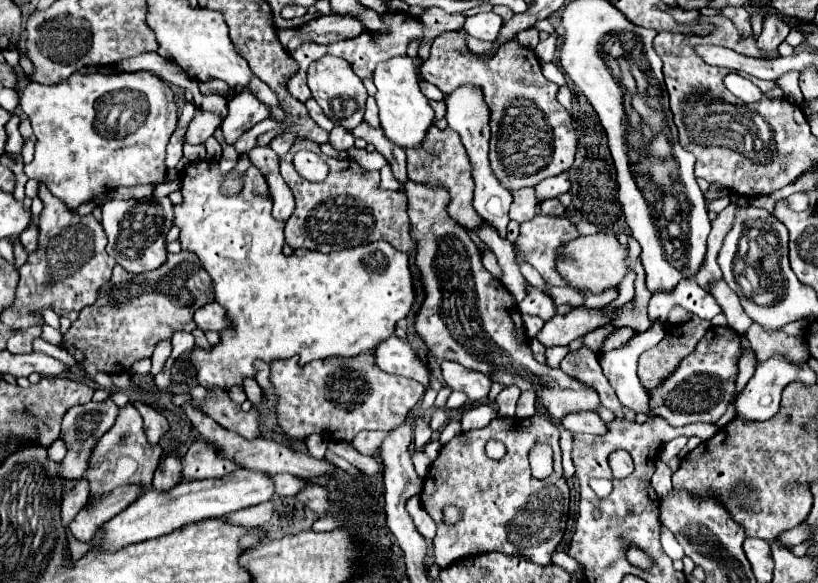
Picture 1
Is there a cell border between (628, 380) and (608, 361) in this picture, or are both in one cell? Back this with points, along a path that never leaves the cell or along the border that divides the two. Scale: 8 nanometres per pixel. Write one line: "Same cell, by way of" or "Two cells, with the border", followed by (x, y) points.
Same cell, by way of (628, 379)

